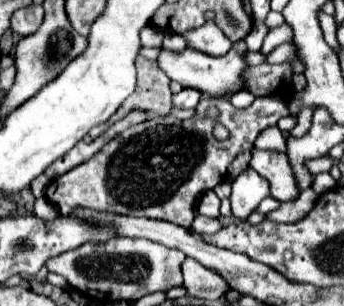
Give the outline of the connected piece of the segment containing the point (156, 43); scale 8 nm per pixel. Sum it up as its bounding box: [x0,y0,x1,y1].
[140,25,164,47]

